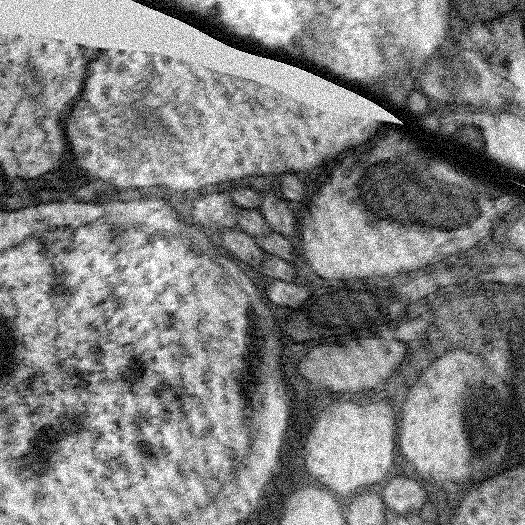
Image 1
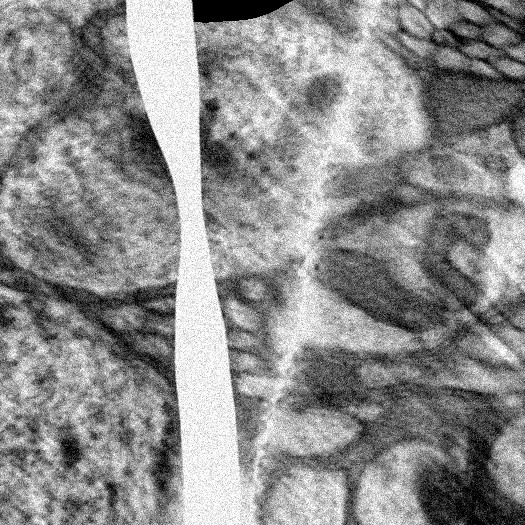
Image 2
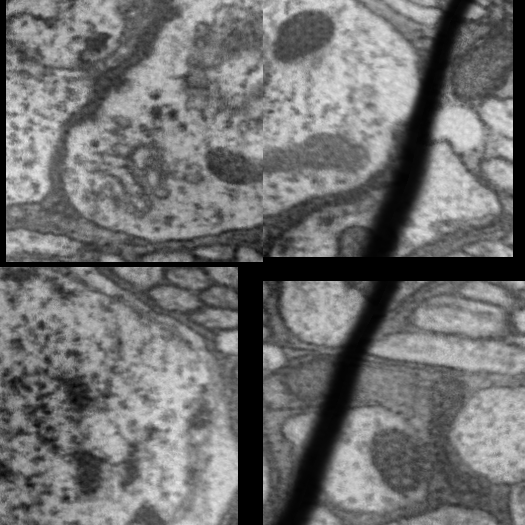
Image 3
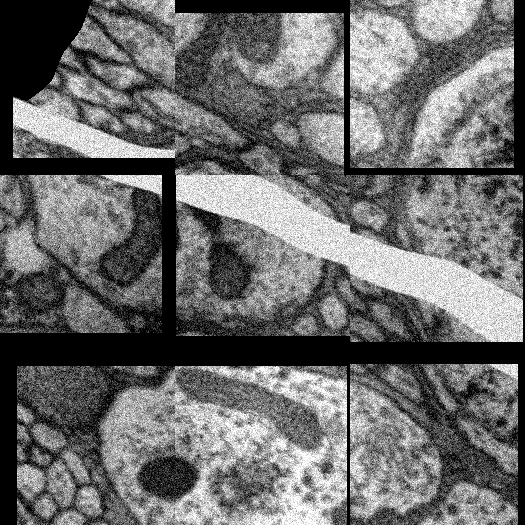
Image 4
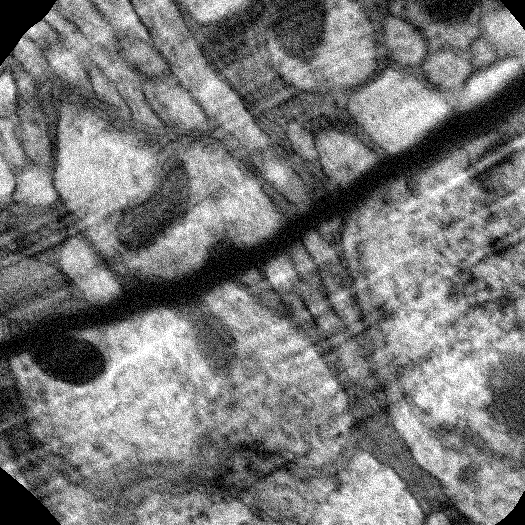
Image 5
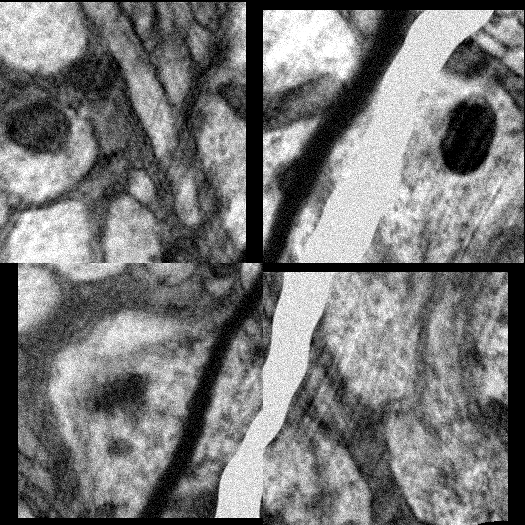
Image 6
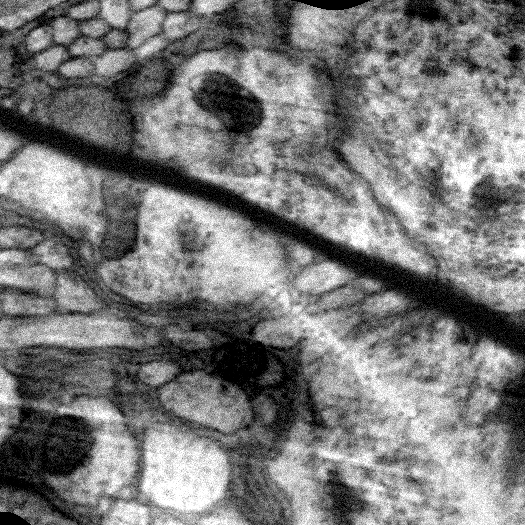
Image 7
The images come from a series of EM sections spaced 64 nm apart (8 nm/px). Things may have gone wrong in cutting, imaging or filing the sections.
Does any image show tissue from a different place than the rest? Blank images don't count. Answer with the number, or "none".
none

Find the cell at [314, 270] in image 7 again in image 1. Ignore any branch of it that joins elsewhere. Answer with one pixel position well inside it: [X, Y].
[280, 216]

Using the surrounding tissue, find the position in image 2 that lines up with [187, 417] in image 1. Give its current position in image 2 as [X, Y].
[113, 506]

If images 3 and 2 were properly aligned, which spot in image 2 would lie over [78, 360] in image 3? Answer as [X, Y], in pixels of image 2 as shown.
[70, 405]

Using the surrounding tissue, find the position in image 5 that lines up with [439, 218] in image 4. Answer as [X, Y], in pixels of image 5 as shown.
[388, 236]

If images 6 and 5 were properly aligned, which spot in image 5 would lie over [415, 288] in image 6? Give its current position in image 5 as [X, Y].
[222, 413]

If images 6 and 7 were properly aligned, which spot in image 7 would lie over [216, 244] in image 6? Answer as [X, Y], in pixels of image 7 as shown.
[233, 325]

